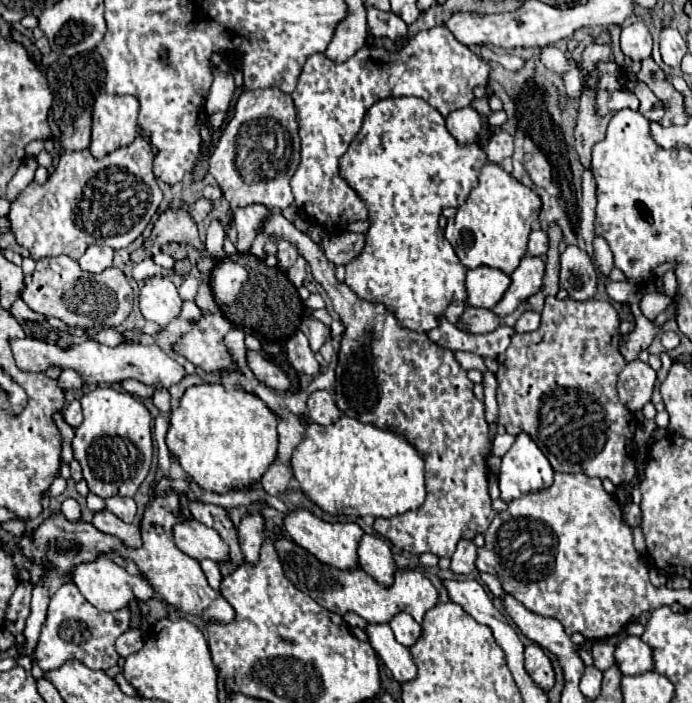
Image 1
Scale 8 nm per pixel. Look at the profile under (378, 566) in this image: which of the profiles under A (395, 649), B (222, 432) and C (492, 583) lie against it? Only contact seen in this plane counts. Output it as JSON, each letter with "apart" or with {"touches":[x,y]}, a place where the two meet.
{"A":"apart","B":"apart","C":"apart"}

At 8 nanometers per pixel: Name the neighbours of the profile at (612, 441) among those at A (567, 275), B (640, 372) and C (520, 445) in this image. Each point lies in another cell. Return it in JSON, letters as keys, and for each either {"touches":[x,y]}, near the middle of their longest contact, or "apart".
{"A":{"touches":[581,300]},"B":{"touches":[619,395]},"C":{"touches":[539,448]}}

